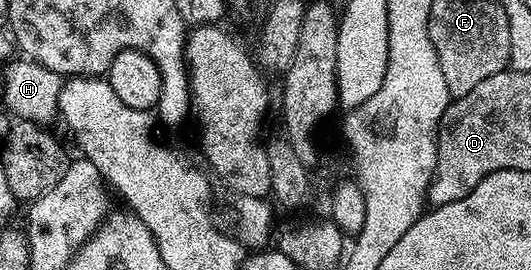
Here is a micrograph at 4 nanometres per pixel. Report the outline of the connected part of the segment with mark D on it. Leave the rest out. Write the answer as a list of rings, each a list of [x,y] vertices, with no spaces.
[[[508,68],[498,75],[490,75],[490,79],[482,79],[482,83],[478,83],[478,87],[470,91],[470,95],[457,97],[449,104],[444,118],[440,120],[436,150],[436,176],[432,178],[432,185],[428,188],[428,201],[433,206],[454,203],[470,195],[470,191],[474,191],[474,187],[478,187],[478,183],[482,183],[486,175],[508,169]]]

